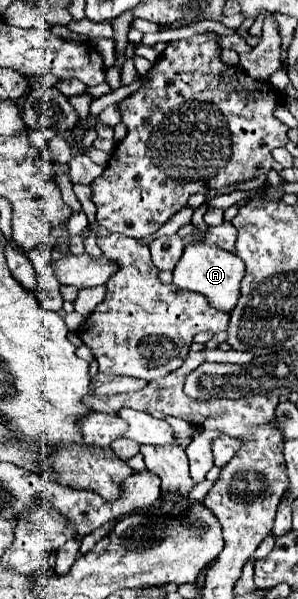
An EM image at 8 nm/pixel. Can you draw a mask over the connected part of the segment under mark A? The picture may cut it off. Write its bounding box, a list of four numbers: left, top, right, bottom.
[173,243,245,311]

